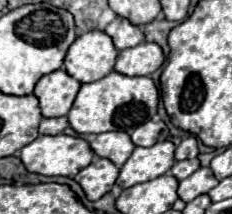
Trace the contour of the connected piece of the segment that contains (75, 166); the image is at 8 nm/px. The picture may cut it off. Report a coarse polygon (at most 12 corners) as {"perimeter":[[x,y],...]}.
{"perimeter":[[39,136],[21,148],[29,172],[73,178],[93,160],[79,136]]}

